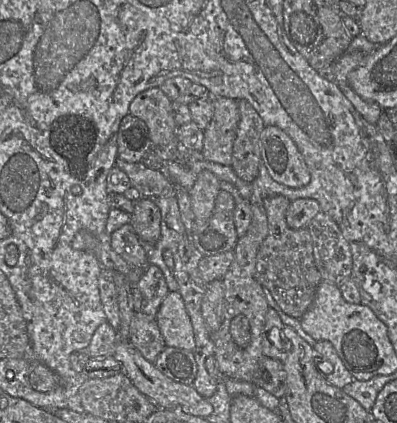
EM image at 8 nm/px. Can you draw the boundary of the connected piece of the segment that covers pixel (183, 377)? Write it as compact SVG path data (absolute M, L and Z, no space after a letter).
M166 346L154 365L176 382L193 385L197 376L197 363L192 351Z

